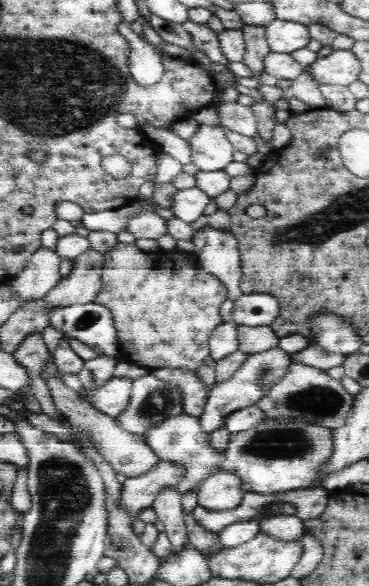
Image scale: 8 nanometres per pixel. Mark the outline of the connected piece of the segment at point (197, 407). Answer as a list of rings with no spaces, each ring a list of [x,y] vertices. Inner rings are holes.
[[[155,368],[151,369],[151,375],[154,375],[165,381],[179,387],[182,398],[182,410],[184,414],[199,417],[204,412],[209,392],[206,386],[198,378],[197,371],[188,371],[187,369]]]

